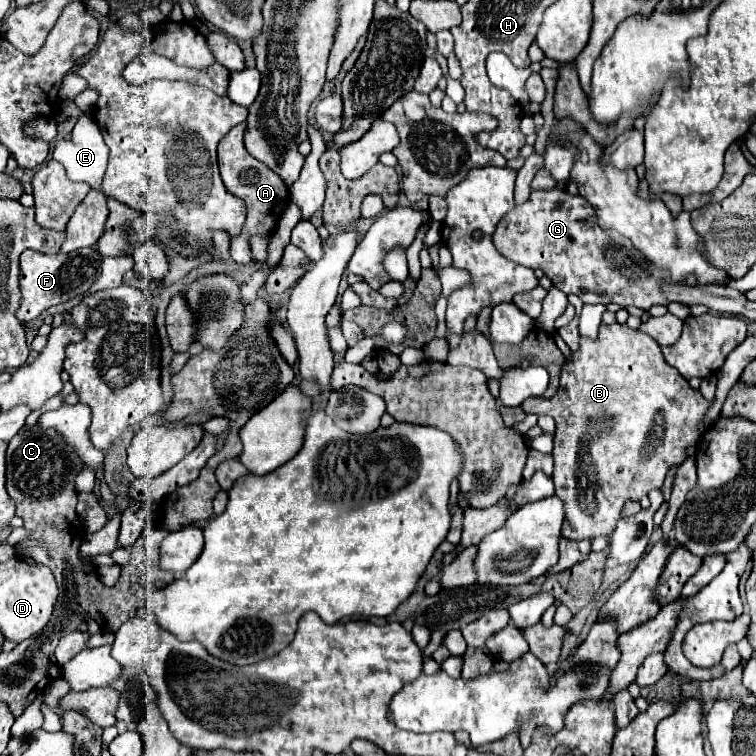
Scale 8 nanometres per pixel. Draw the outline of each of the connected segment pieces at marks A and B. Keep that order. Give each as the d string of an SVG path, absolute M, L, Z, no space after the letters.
M245 123L235 125L219 143L217 155L219 155L221 179L227 187L227 191L233 193L235 197L241 197L247 205L247 221L245 221L241 233L231 239L231 257L237 263L247 265L253 261L249 239L255 235L269 237L273 233L279 215L289 205L289 187L277 173L273 173L267 165L261 165L261 161L257 161L253 155L249 155L249 151L243 145L243 131L245 131Z
M601 323L599 327L599 337L595 341L591 339L581 339L581 347L577 353L573 353L573 361L563 365L561 371L561 385L559 385L559 393L553 399L533 399L533 401L525 401L523 409L527 413L535 413L535 415L551 415L557 423L557 437L555 437L555 447L553 447L553 459L555 459L555 471L553 471L553 483L555 483L555 495L563 501L565 505L565 523L563 523L563 535L569 539L595 539L595 537L603 537L613 533L613 525L617 523L617 519L621 517L621 509L629 499L639 501L643 495L647 495L649 489L659 489L667 471L679 463L685 461L687 457L687 449L689 447L697 447L699 439L701 439L701 431L699 425L705 419L707 409L711 407L711 401L707 401L701 391L691 389L689 383L677 373L677 369L669 367L667 361L663 361L663 353L657 345L657 341L653 341L649 335L645 335L639 329L629 329L627 325L605 325Z

